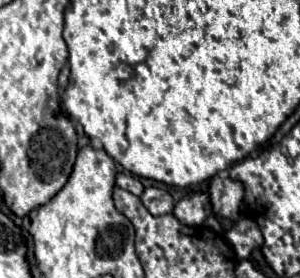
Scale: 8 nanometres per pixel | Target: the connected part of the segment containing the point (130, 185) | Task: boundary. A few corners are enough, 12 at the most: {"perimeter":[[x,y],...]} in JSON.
{"perimeter":[[117,173],[115,185],[133,193],[143,193],[143,183],[127,173]]}

